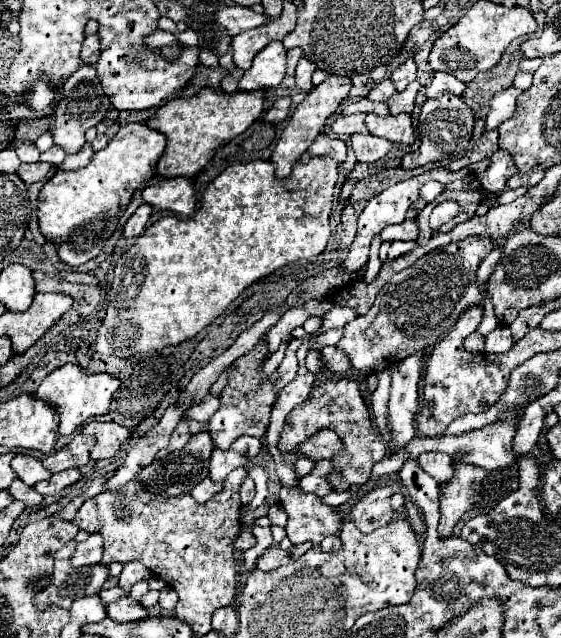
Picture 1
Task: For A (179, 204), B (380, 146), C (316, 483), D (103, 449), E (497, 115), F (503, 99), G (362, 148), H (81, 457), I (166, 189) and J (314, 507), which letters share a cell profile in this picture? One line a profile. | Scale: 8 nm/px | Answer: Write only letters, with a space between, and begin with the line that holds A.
A I
B G
C
D
E F
H
J

